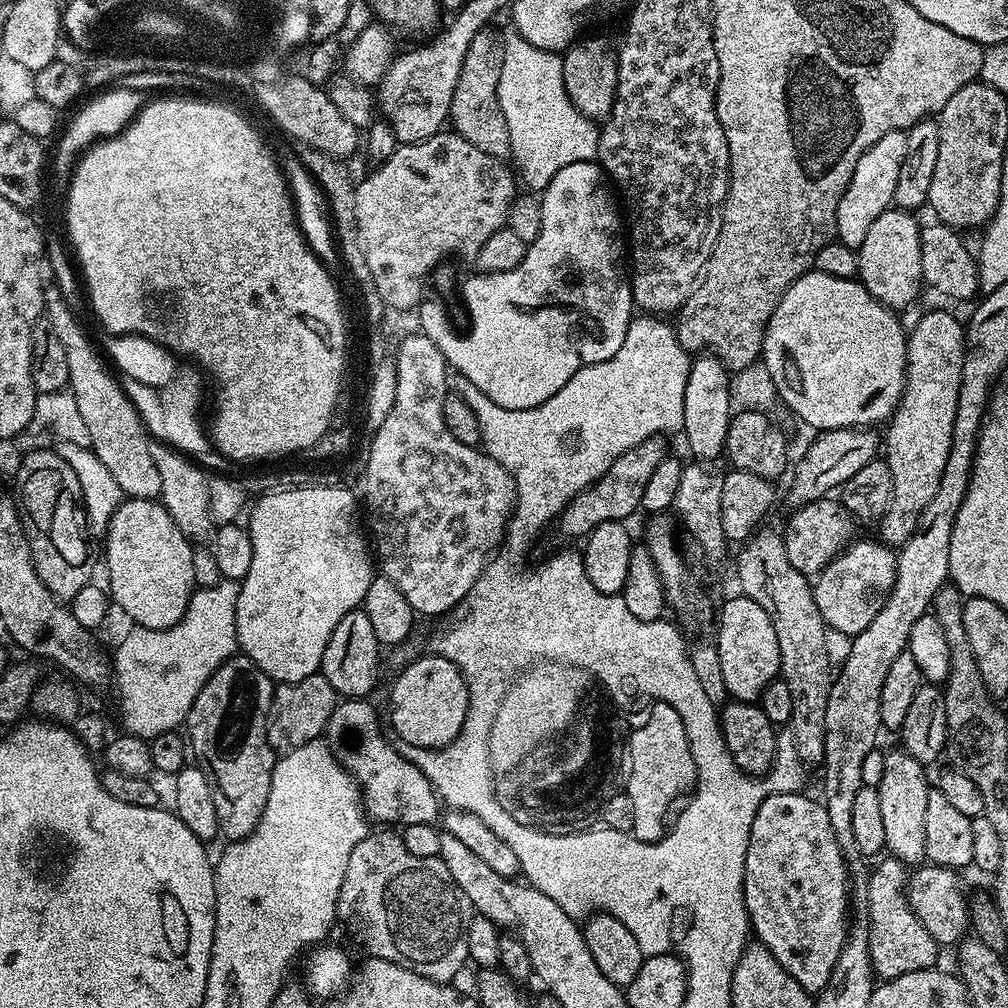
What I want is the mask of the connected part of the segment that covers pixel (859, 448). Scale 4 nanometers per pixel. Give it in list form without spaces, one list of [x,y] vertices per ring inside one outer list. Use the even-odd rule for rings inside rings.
[[[835,428],[829,432],[820,432],[817,440],[804,452],[800,461],[795,461],[794,471],[791,473],[792,485],[788,488],[788,500],[793,509],[798,509],[804,504],[815,500],[823,500],[831,490],[839,489],[846,478],[858,474],[866,462],[877,459],[878,436],[872,430],[849,430],[846,428]],[[877,448],[877,452],[876,452]],[[796,468],[796,473],[795,472]]]

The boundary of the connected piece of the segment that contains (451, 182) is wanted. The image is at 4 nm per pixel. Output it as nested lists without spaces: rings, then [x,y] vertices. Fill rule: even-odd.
[[[441,130],[436,132],[430,138],[426,138],[417,144],[400,144],[390,154],[388,160],[379,163],[363,181],[357,183],[356,193],[354,194],[354,218],[358,218],[358,234],[360,235],[360,245],[364,248],[366,254],[366,266],[370,266],[370,274],[374,274],[374,286],[380,295],[380,301],[383,302],[385,309],[392,310],[397,308],[400,312],[408,312],[421,303],[422,295],[420,291],[424,288],[424,279],[426,281],[433,275],[435,270],[445,263],[447,256],[452,256],[457,252],[460,256],[475,257],[478,250],[482,250],[482,242],[494,234],[494,230],[505,227],[508,222],[508,211],[512,205],[512,199],[518,194],[516,180],[512,177],[513,169],[504,165],[505,161],[499,156],[486,154],[486,150],[478,150],[474,142],[466,142],[454,130]]]

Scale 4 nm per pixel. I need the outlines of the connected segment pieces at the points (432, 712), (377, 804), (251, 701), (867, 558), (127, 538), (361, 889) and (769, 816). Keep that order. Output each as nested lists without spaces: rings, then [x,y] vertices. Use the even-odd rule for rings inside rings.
[[[435,654],[417,655],[399,669],[392,684],[392,728],[404,744],[444,748],[459,736],[468,713],[468,687],[454,662]]]
[[[348,698],[337,703],[328,720],[326,743],[340,765],[356,779],[362,793],[365,813],[373,821],[381,820],[384,826],[437,823],[442,804],[432,783],[384,737],[380,720],[364,698]],[[437,815],[437,816],[436,816]],[[373,816],[373,817],[372,817]]]
[[[237,654],[231,656],[202,686],[194,706],[186,721],[186,743],[195,763],[204,771],[214,794],[214,806],[218,810],[220,836],[225,841],[245,840],[258,826],[262,810],[266,810],[266,798],[270,798],[270,778],[274,774],[278,754],[268,741],[268,715],[272,705],[274,681],[260,669],[249,656]]]
[[[876,538],[858,540],[849,543],[820,571],[812,589],[825,625],[833,633],[841,632],[845,638],[856,636],[874,622],[874,614],[883,606],[896,577],[896,552],[889,545]]]
[[[125,499],[112,516],[103,540],[104,560],[102,556],[102,564],[108,567],[106,588],[110,593],[111,603],[115,607],[117,604],[132,619],[131,623],[141,628],[162,630],[177,624],[186,614],[186,606],[197,587],[194,578],[194,558],[192,557],[194,544],[182,534],[182,530],[178,530],[174,518],[170,518],[170,514],[159,499]]]
[[[369,831],[368,836],[350,850],[346,878],[342,878],[342,890],[336,902],[337,921],[348,927],[349,934],[368,951],[369,957],[414,970],[439,984],[455,981],[460,967],[469,963],[468,924],[474,915],[470,898],[466,898],[458,882],[450,878],[450,870],[446,870],[439,856],[418,858],[406,850],[395,831],[380,831],[384,832]]]
[[[803,791],[798,792],[772,792],[758,806],[754,820],[750,826],[750,842],[746,846],[746,862],[744,863],[744,905],[748,911],[748,923],[755,939],[774,954],[774,958],[788,971],[790,978],[798,982],[810,994],[819,994],[826,985],[830,974],[834,970],[834,962],[838,962],[838,954],[848,940],[850,927],[850,877],[848,875],[848,862],[838,846],[838,838],[834,838],[834,826],[830,826],[830,814],[826,814],[823,803],[819,799],[811,800],[804,796]]]

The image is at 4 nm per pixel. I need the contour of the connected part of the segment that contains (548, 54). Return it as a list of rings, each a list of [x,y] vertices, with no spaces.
[[[514,30],[504,36],[504,57],[502,58],[502,74],[498,78],[497,102],[502,106],[502,114],[506,118],[508,131],[508,150],[511,159],[516,159],[515,167],[524,171],[524,180],[529,189],[543,190],[548,183],[562,170],[562,166],[570,166],[570,162],[595,161],[600,134],[597,125],[583,116],[572,105],[566,94],[566,86],[562,78],[564,65],[561,53],[542,50],[538,46],[530,46]]]

